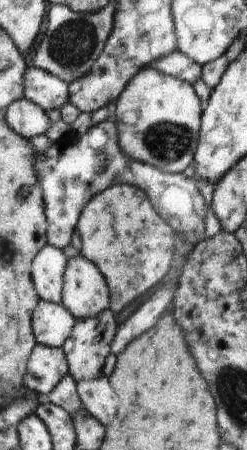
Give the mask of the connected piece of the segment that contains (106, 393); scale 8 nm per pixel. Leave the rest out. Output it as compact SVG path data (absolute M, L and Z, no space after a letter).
M109 353L102 368L102 375L99 378L76 383L82 406L103 426L113 422L113 416L117 414L117 406L119 406L119 400L113 398L115 392L109 386L109 374L115 368L115 360L117 358L113 356L113 353Z

